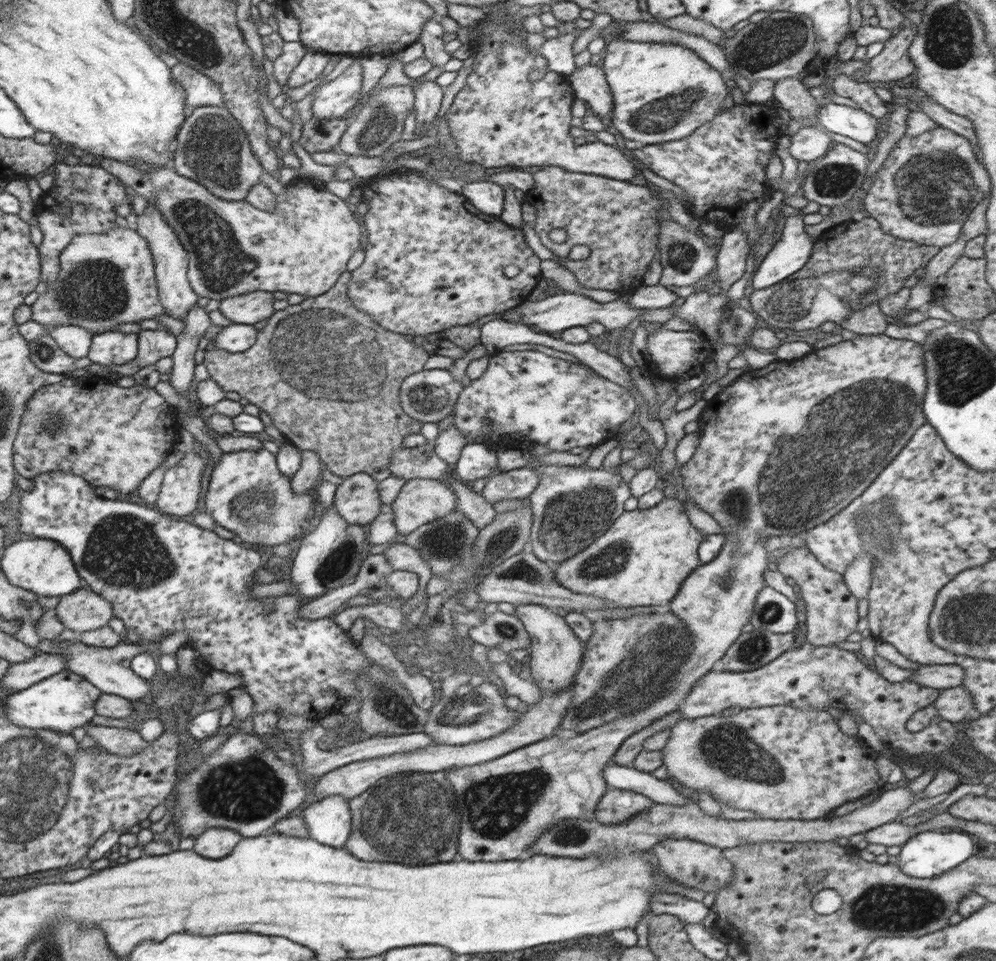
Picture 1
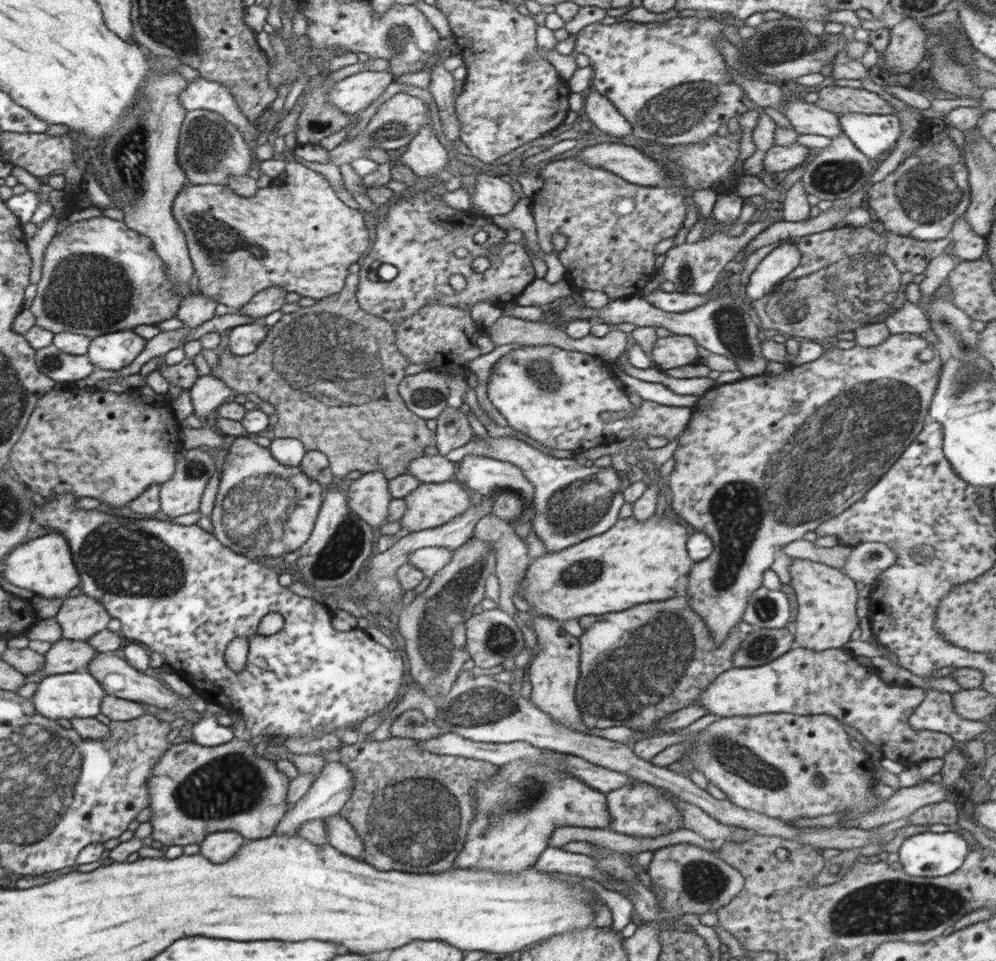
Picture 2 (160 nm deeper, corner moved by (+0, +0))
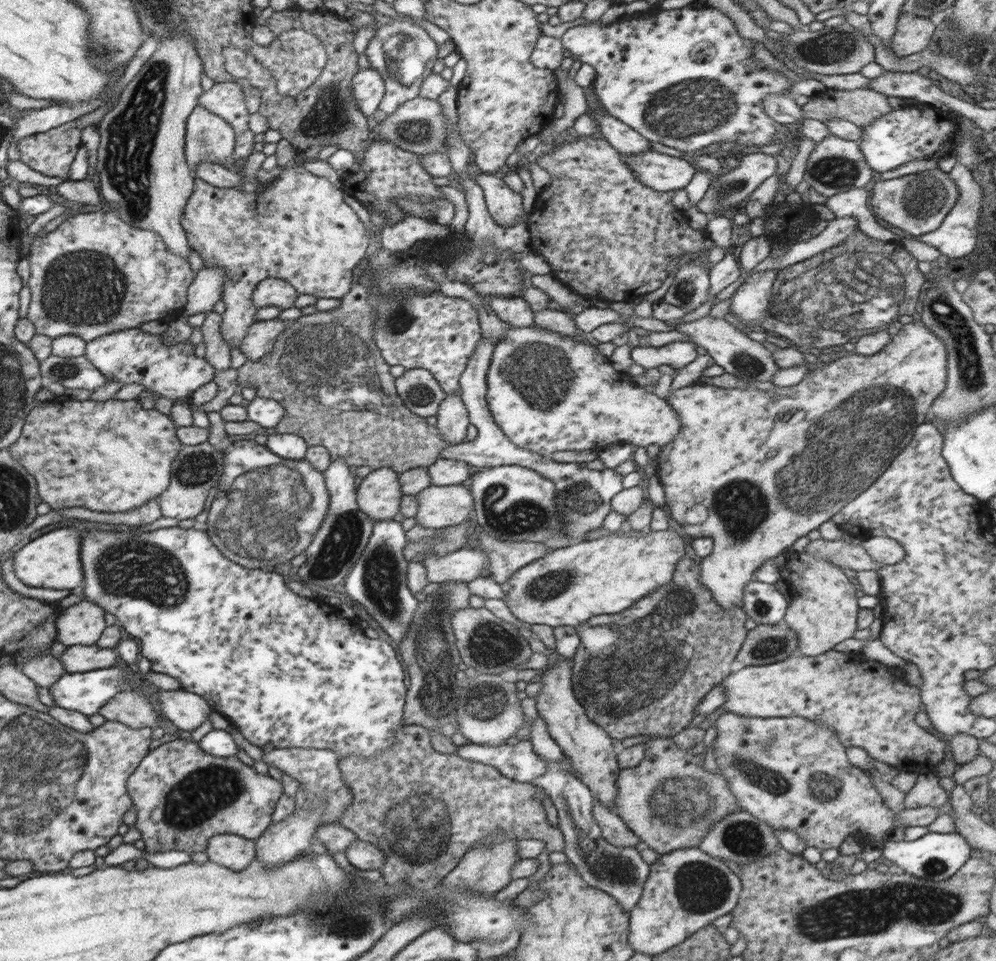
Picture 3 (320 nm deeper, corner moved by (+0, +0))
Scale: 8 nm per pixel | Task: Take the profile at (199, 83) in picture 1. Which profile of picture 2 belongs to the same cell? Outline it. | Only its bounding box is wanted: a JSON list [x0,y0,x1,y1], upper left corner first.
[182,77,260,144]

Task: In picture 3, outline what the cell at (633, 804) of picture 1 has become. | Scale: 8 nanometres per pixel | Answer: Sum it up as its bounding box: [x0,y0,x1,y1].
[613,737,740,854]

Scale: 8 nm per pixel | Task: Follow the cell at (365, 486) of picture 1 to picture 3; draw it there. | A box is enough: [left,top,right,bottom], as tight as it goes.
[357,467,403,522]

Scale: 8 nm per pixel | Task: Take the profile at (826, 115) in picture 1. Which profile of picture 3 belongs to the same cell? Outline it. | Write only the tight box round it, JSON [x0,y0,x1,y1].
[859,107,958,172]

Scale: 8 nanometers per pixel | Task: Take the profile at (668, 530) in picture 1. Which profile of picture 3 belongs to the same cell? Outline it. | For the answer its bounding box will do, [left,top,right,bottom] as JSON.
[501,529,687,629]

